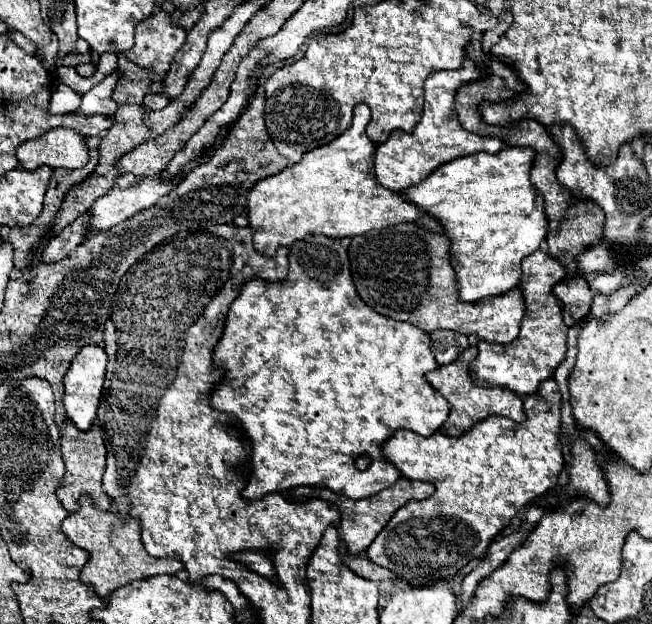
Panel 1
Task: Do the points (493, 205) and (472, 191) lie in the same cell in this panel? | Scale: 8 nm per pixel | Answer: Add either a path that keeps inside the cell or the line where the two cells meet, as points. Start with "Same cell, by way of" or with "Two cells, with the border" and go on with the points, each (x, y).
Same cell, by way of (491, 207)

